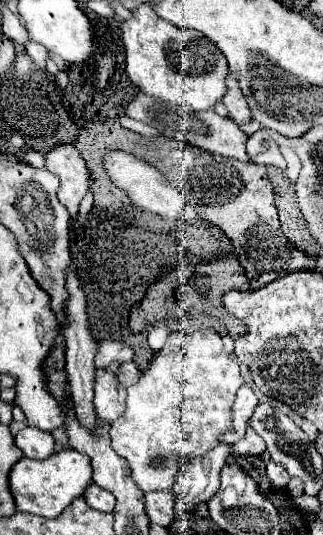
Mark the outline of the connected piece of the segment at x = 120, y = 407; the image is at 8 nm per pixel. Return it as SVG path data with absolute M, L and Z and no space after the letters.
M96 369L94 407L96 415L110 423L114 423L126 407L126 389L120 385L118 377L106 369Z

